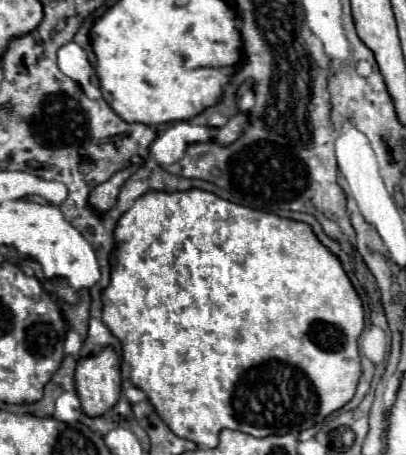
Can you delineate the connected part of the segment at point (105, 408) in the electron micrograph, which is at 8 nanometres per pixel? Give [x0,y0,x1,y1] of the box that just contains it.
[76,347,120,417]

